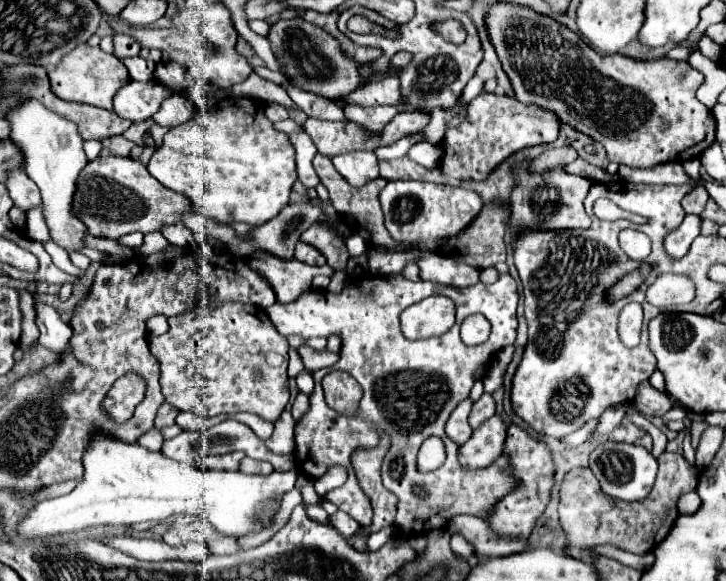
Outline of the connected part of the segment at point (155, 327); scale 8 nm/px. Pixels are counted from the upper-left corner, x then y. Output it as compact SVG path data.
M156 315L151 317L146 322L146 327L150 337L158 337L162 335L164 331L168 331L168 323L166 323L166 317L164 315Z

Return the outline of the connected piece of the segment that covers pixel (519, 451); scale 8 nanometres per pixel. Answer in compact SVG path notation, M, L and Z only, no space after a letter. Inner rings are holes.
M510 425L507 429L507 437L504 445L504 455L508 457L512 477L518 479L518 485L514 491L504 495L496 505L492 515L486 519L488 527L495 533L502 536L522 537L528 539L536 519L544 513L548 499L550 499L550 489L554 485L554 463L552 455L546 443L540 443L532 439L525 430L516 425Z

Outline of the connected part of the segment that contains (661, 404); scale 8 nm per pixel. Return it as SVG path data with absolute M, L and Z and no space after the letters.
M648 379L642 381L642 385L638 385L638 393L632 405L638 409L638 413L646 417L662 417L668 409L672 409L670 399L662 391L654 389Z

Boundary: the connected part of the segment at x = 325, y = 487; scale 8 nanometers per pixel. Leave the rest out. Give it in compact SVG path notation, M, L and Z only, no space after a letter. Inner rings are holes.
M332 466L327 472L314 482L314 488L317 494L322 497L328 491L337 488L347 480L347 470L342 466Z

